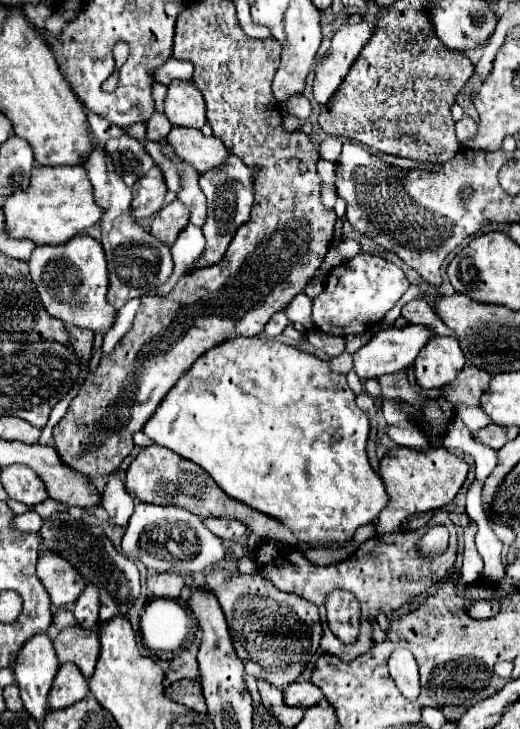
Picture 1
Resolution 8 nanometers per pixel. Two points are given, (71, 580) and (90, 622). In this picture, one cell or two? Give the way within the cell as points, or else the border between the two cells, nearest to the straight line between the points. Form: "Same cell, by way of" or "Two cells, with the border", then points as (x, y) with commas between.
Two cells, with the border (72, 607), (72, 605), (76, 602), (76, 599), (79, 598), (79, 596), (83, 594), (83, 592), (85, 591), (86, 585)

